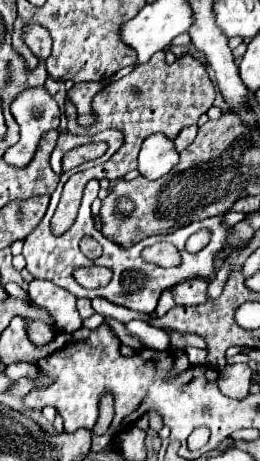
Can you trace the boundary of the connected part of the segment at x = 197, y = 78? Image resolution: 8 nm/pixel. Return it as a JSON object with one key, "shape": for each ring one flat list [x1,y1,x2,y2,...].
{"shape":[[166,51,157,52,147,64,137,66,125,78,111,82,107,88,103,88,93,98,93,112,95,112,97,120,91,126,79,126,77,108,69,100,65,102,65,114,69,120,71,134,95,134,95,132,101,132,107,128,117,128,117,130,125,132,125,144,123,144,123,148,119,148,119,152,107,164,77,172,65,182,59,206,51,218,51,232,55,236,61,236,73,224,77,210,79,210,81,196,83,196,83,188,90,180,104,178,119,180,119,178,123,178,129,170,137,168,137,154,139,154,141,144,145,142,147,136,163,132,163,134,167,134,169,140,175,140,185,126,197,124,199,116,211,108,211,104,215,100,215,86,209,80,207,70,201,66,201,62,197,62,190,55,184,55,177,58,175,64,167,66,165,56]]}

